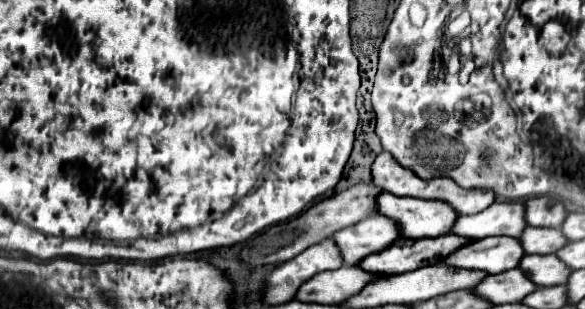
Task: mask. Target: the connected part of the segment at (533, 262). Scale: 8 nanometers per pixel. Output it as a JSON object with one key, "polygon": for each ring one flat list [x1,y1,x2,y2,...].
{"polygon":[[525,255,519,269,531,277,537,287,563,285,569,277,569,267,563,265,555,255]]}

